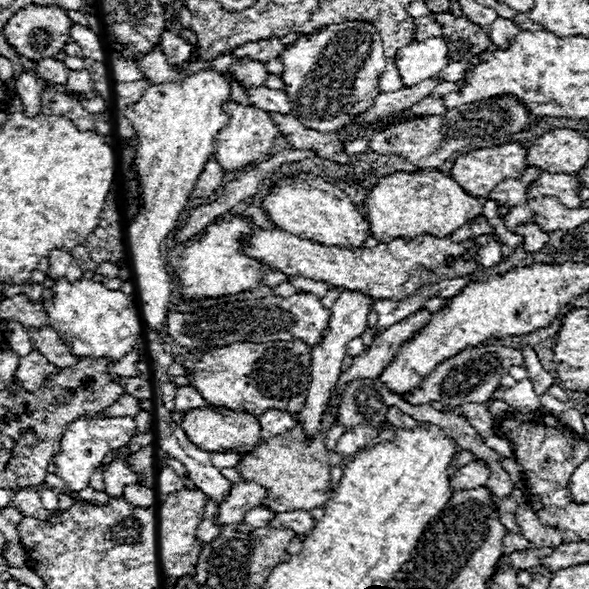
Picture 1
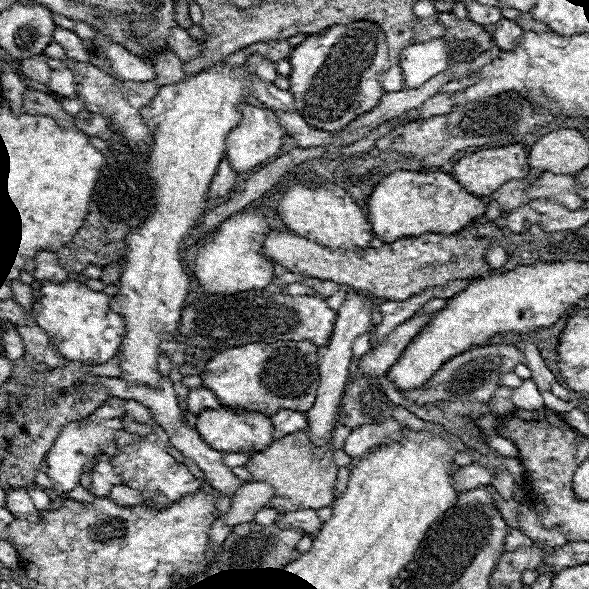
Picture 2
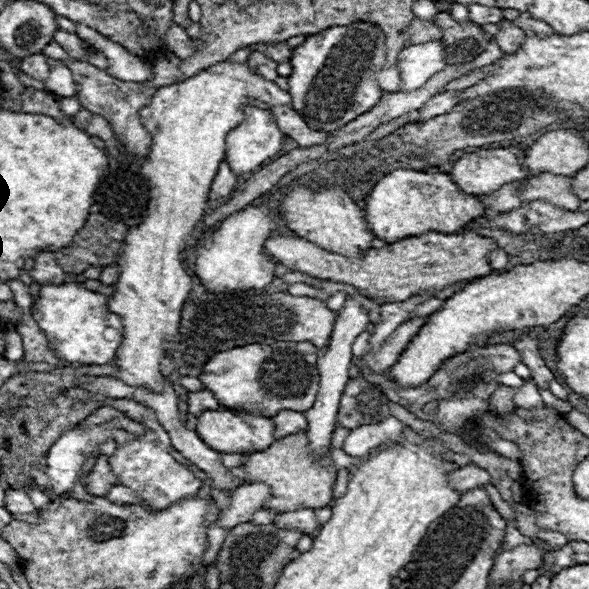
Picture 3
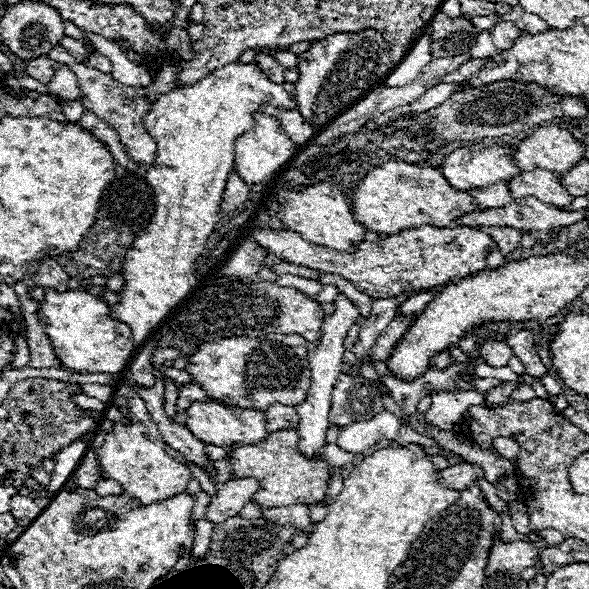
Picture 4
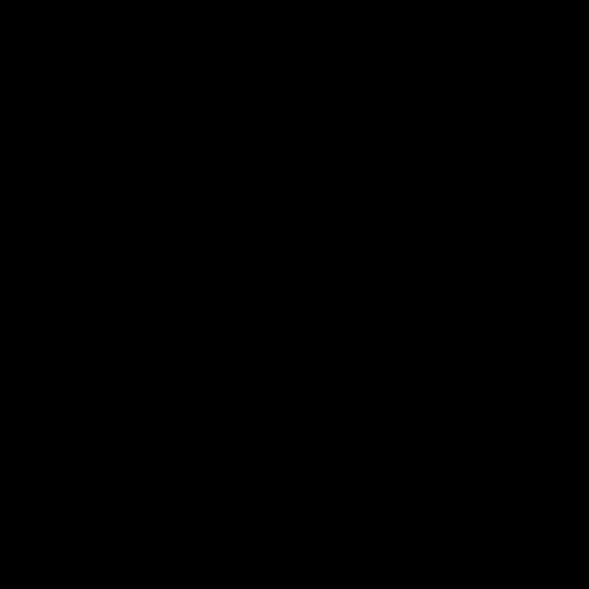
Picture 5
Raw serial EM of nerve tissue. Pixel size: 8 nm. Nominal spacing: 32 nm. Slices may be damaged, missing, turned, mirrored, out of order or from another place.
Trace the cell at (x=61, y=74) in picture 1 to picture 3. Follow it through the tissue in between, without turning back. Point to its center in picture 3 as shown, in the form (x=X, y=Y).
(x=36, y=66)

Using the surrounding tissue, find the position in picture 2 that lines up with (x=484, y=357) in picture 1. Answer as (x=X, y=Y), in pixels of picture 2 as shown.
(x=489, y=357)

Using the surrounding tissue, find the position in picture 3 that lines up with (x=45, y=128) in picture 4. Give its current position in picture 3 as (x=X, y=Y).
(x=40, y=124)

